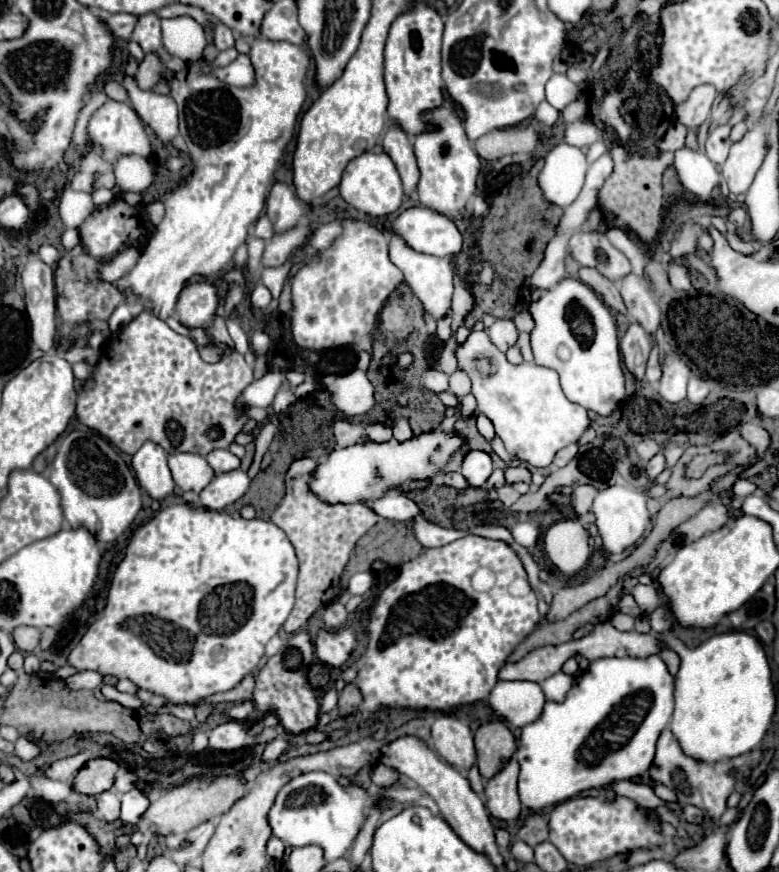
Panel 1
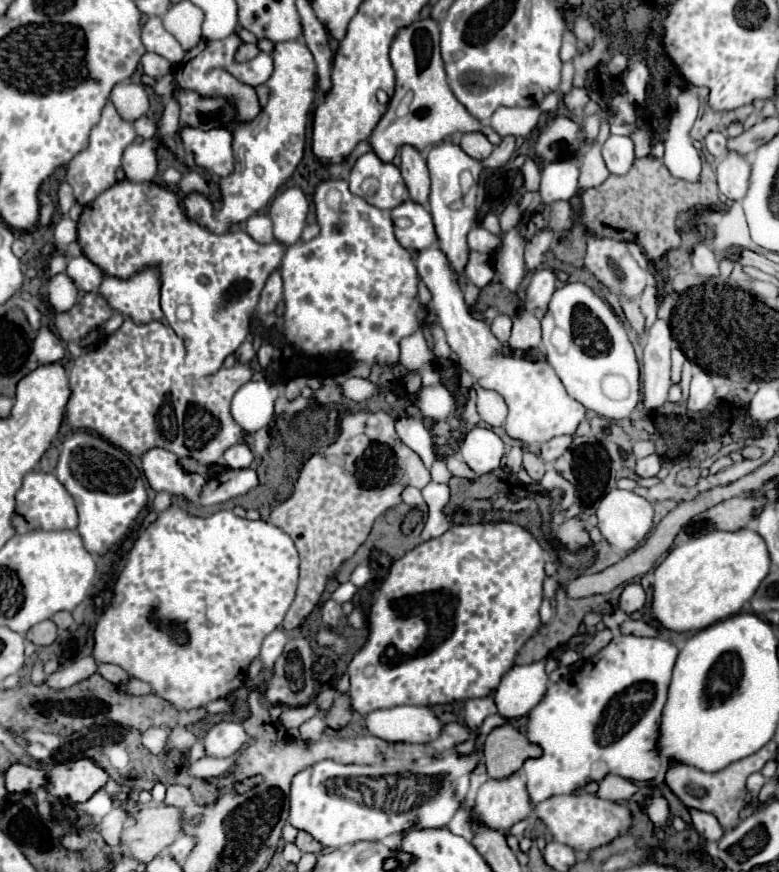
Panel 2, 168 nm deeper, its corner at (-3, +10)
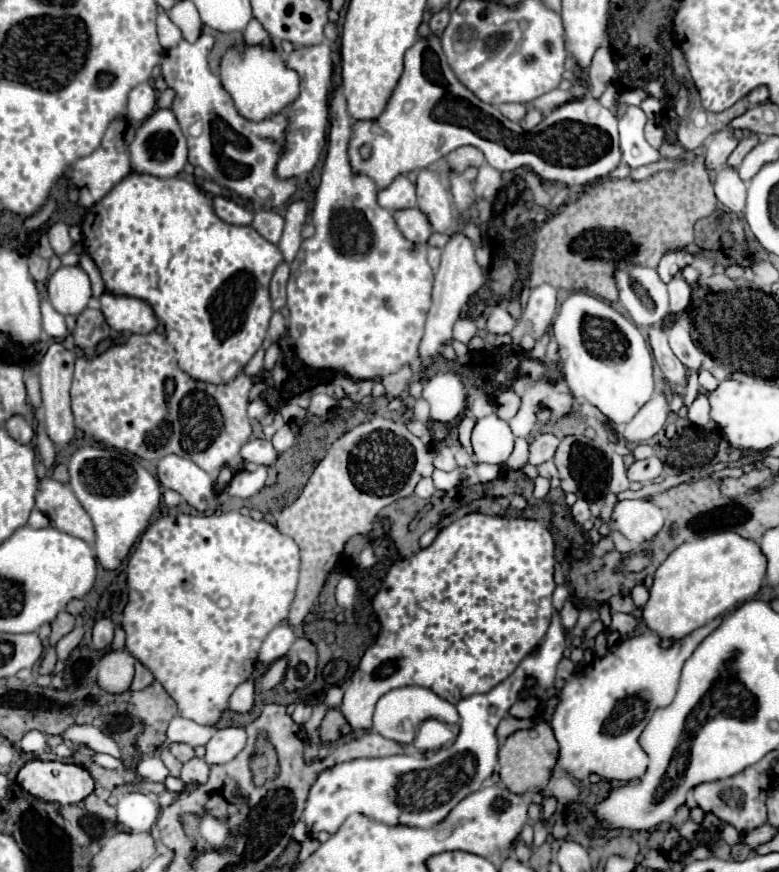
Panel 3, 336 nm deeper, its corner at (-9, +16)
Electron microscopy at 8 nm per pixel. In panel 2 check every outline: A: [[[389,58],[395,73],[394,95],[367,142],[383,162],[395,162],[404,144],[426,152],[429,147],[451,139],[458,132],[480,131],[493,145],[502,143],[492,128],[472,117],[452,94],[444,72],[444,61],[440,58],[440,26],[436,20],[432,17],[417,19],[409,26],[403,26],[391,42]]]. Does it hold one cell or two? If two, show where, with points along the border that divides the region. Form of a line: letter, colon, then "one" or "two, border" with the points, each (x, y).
A: one

